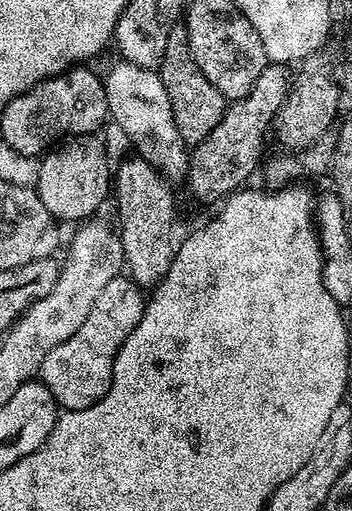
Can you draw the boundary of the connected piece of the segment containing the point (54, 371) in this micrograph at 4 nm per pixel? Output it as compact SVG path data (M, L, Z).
M118 277L107 281L103 293L95 297L95 305L91 305L87 321L83 321L77 332L67 337L67 341L63 341L63 345L55 345L55 349L47 353L39 372L39 379L47 385L47 389L51 389L58 408L66 411L87 409L108 393L113 380L115 357L123 341L127 341L131 329L139 325L146 302L142 288L132 279Z

